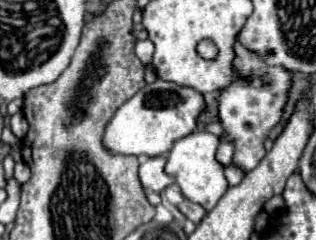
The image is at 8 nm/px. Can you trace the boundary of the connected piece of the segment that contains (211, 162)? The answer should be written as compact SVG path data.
M194 131L192 135L174 143L172 151L168 153L168 163L166 163L166 173L176 179L184 197L190 199L192 203L202 205L206 211L212 211L228 189L224 165L220 165L216 159L218 145L220 145L220 137L208 131Z

